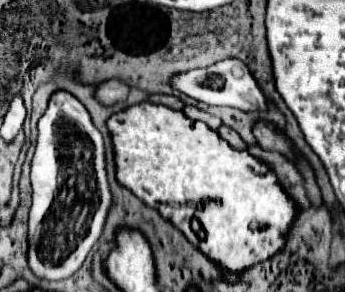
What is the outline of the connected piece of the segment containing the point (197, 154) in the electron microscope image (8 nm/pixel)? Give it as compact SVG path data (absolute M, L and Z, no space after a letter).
M140 102L112 114L106 120L106 126L112 136L116 180L144 204L156 208L162 218L172 222L186 240L200 248L212 262L232 272L244 272L282 250L284 236L294 220L294 202L282 194L282 186L274 182L274 174L270 174L252 154L234 150L204 122L190 120L184 112L152 102Z

